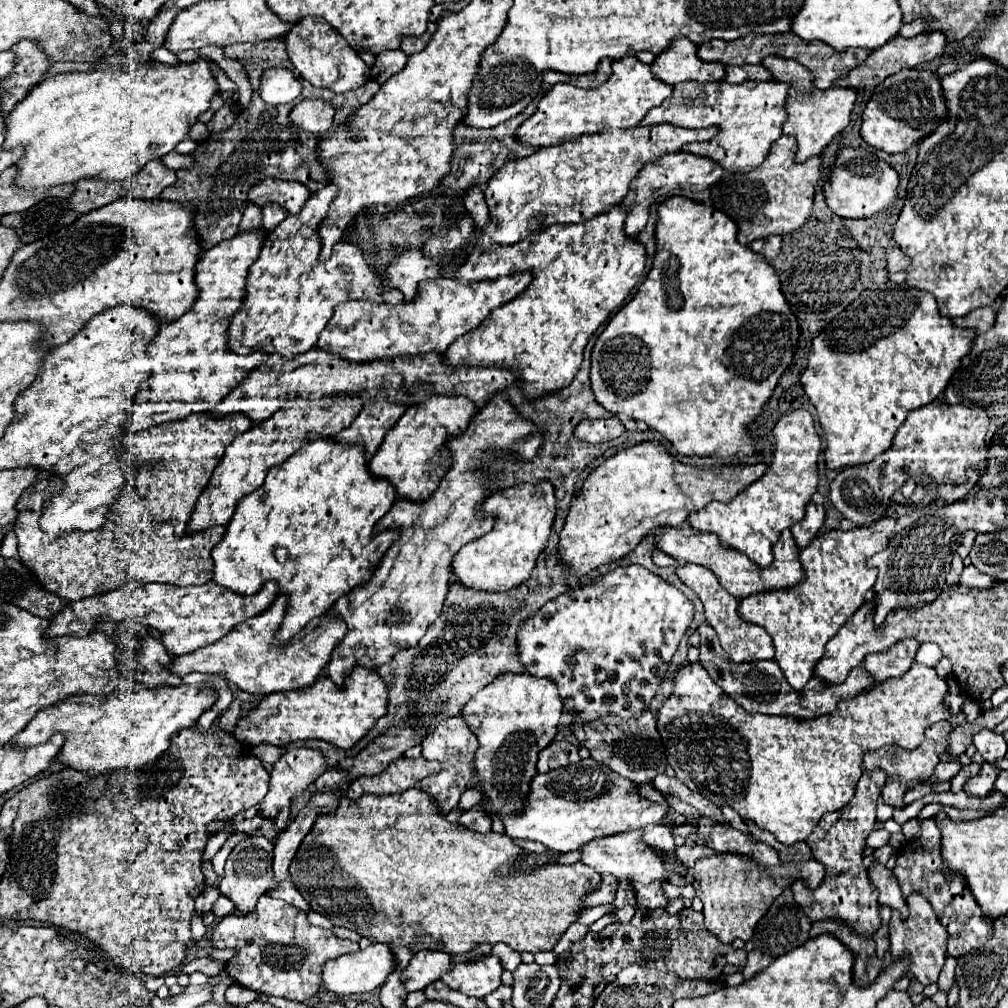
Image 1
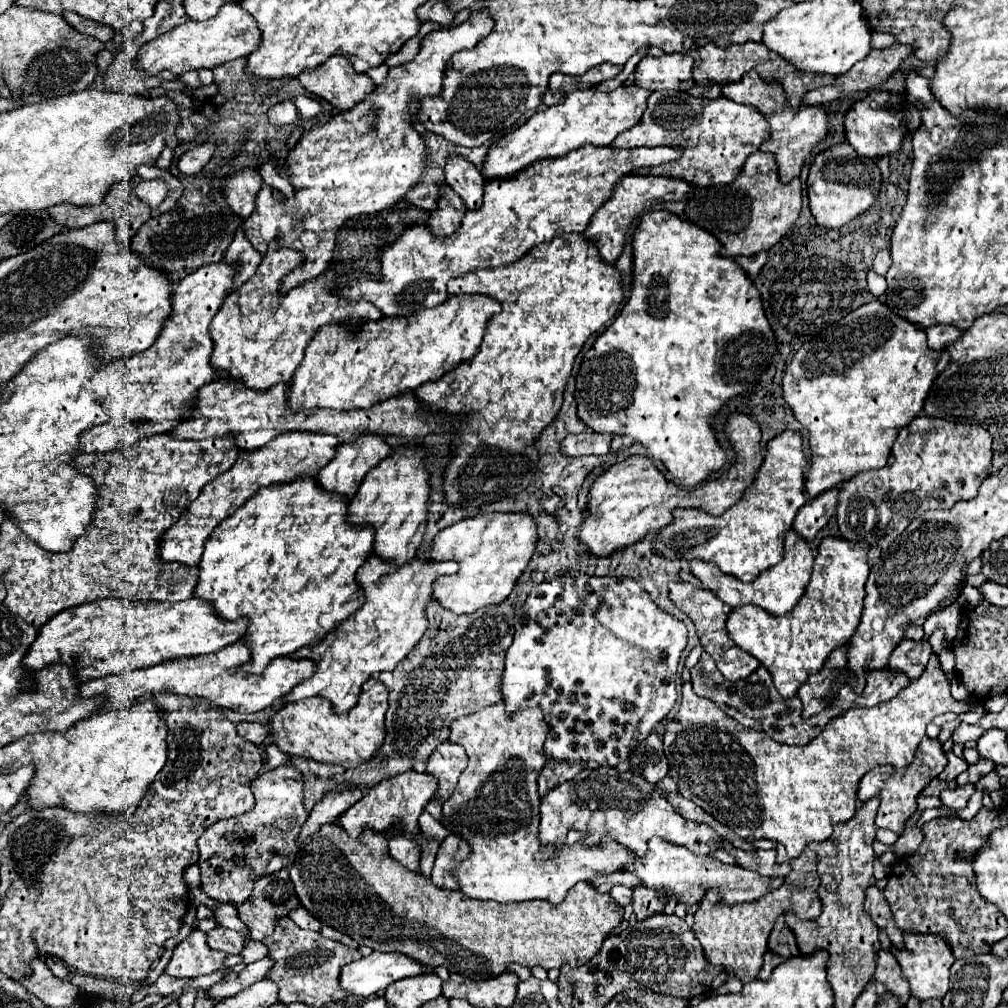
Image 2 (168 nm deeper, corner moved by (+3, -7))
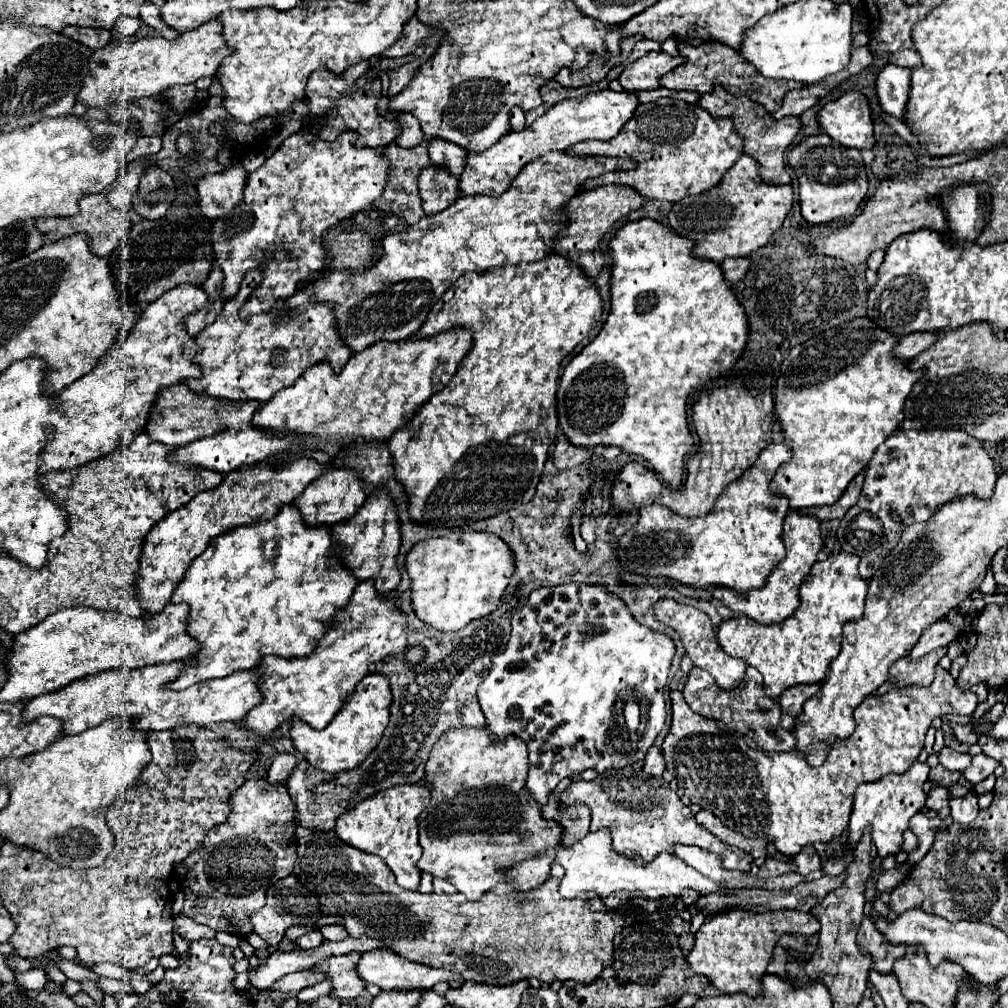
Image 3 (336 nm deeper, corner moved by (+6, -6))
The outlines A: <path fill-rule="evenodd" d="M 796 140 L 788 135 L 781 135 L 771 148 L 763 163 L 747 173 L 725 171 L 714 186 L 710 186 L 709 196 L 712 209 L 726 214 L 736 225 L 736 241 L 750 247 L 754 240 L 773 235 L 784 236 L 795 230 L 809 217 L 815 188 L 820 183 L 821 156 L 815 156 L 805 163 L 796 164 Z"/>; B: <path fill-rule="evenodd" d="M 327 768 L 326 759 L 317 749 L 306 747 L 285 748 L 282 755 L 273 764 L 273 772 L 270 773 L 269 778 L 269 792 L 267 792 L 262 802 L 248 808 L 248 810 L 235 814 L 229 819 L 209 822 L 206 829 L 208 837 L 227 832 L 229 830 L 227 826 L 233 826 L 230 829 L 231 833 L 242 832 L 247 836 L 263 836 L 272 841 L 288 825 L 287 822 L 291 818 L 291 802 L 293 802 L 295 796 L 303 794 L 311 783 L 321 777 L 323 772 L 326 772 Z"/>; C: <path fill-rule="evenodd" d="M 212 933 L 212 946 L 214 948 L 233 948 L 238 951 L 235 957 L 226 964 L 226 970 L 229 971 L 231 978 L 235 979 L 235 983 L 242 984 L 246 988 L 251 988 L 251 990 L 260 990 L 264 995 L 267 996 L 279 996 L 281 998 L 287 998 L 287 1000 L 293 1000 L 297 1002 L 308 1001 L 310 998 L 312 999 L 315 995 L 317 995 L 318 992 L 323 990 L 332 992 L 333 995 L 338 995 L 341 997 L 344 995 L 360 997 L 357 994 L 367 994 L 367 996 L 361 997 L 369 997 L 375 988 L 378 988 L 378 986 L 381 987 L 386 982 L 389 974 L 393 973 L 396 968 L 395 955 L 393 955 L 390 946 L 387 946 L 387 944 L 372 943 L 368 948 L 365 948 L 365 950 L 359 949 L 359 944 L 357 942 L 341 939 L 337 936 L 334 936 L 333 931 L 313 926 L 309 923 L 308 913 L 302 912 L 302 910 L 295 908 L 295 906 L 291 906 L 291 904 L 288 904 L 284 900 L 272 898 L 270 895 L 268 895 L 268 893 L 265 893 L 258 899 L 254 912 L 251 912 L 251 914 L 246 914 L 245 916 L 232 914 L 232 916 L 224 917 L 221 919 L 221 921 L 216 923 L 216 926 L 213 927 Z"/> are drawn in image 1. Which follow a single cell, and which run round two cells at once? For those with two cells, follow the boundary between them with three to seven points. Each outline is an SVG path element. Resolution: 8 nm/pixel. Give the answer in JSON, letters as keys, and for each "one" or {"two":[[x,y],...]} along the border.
{"A":"one","B":"one","C":{"two":[[360,949],[331,958],[321,968],[322,986],[324,989]]}}

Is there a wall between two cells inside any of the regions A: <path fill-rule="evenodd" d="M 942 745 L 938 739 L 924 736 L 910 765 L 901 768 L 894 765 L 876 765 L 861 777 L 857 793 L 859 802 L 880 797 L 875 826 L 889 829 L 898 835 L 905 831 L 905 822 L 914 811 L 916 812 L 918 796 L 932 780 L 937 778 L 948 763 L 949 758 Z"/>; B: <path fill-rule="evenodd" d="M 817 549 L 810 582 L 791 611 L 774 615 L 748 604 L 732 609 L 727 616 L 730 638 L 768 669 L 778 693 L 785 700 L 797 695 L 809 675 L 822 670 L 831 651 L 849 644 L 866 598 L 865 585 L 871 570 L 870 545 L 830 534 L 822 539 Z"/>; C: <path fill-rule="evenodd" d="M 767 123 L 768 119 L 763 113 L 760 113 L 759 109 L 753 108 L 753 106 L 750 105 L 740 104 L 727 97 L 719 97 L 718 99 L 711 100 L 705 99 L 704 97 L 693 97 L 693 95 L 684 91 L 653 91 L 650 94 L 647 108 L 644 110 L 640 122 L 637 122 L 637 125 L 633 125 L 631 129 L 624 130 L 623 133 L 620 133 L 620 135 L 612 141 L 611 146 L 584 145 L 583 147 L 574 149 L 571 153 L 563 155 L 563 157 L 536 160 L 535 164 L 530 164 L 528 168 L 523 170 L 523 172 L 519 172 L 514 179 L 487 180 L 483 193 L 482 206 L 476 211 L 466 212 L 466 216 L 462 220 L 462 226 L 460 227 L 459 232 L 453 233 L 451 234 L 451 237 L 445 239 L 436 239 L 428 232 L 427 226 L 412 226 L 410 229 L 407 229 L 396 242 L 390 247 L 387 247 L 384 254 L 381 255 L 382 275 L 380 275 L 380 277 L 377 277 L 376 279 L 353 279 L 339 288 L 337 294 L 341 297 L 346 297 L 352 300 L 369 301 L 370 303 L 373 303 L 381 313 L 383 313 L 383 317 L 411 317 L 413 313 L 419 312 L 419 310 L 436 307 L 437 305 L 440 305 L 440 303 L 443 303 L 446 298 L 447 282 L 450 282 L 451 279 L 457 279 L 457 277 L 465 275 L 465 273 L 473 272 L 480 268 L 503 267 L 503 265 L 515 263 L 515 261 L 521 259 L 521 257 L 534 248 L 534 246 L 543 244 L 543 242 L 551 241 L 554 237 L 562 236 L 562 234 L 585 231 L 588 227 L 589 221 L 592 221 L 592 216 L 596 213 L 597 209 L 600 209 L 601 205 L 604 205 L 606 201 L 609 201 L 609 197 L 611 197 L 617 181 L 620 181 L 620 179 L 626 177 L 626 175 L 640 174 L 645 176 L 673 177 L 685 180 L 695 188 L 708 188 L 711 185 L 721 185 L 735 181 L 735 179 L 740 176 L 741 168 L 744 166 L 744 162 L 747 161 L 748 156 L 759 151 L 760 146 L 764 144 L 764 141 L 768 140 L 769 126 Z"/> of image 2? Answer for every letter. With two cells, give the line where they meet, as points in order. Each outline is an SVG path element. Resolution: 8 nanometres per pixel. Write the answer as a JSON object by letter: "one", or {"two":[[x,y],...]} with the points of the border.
{"A":"one","B":"one","C":{"two":[[611,146],[631,148],[664,144],[682,149],[675,159],[637,168],[633,173]]}}

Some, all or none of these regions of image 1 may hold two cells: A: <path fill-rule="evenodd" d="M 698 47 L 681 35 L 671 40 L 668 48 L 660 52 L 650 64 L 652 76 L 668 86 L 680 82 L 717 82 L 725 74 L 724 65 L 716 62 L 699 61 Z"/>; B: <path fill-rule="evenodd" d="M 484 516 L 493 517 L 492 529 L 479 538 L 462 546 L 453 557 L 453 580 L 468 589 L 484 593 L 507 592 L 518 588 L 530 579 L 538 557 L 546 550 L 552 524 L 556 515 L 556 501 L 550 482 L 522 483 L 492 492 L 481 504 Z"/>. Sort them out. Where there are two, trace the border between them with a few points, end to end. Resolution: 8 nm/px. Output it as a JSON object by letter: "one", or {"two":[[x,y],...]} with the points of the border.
{"A":"one","B":"one"}

